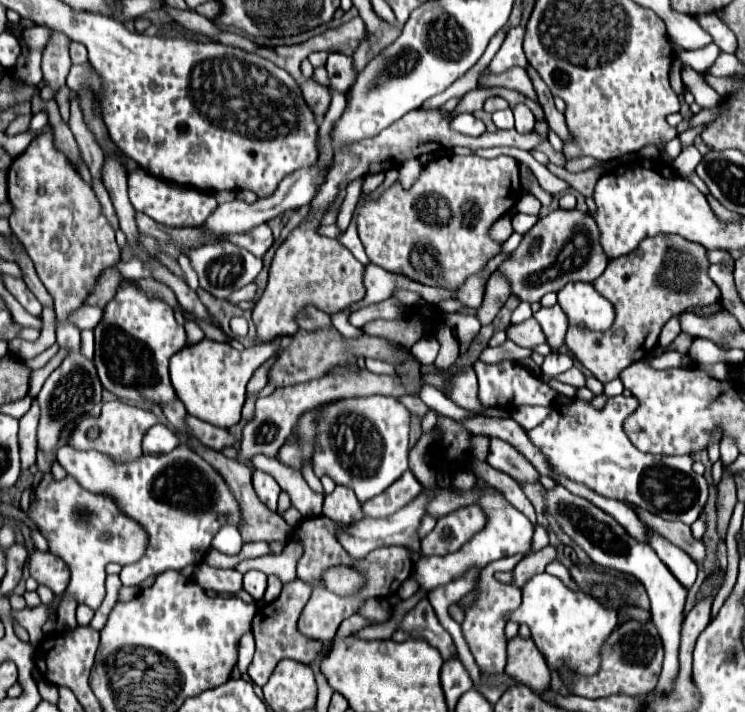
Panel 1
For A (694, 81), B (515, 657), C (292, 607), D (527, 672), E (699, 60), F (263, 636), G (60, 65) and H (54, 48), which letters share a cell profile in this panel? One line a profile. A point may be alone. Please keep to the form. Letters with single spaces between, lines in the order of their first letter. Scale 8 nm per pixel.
A
B D
C F
E
G H

